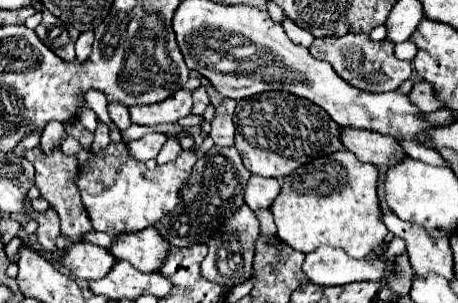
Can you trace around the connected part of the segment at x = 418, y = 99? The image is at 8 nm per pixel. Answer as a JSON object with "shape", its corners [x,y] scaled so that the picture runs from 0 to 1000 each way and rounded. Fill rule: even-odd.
{"shape":[[[926,267],[904,274],[891,327],[900,327],[900,340],[908,340],[908,353],[917,353],[917,366],[956,366],[956,360],[965,360],[965,340],[948,320],[943,287]]]}

